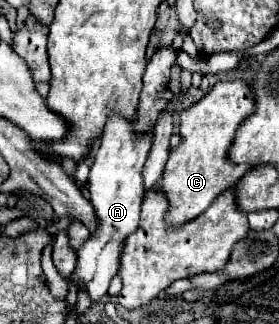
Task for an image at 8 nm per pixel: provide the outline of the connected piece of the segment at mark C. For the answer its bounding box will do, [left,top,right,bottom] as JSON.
[157,81,253,225]

